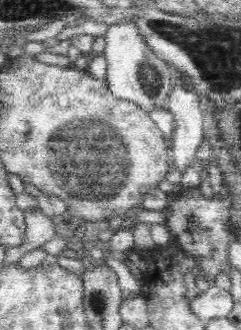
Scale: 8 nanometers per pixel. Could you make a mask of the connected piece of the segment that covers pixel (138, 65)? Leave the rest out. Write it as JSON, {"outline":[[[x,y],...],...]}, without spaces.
{"outline":[[[134,22],[113,24],[107,28],[104,37],[107,42],[103,52],[108,65],[106,81],[115,97],[134,101],[147,113],[153,109],[166,108],[167,98],[175,86],[174,69],[151,50],[136,24]]]}

